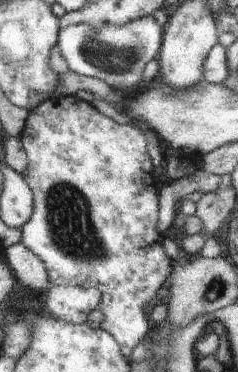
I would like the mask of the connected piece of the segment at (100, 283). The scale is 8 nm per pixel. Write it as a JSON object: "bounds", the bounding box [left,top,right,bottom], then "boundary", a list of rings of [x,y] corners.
{"bounds":[20,96,176,356],"boundary":[[[55,96],[51,97],[41,104],[38,104],[30,111],[26,120],[25,128],[20,136],[21,142],[28,154],[28,169],[25,171],[23,178],[29,184],[34,192],[34,213],[31,215],[29,222],[22,227],[22,242],[27,248],[30,248],[45,263],[53,285],[77,285],[86,289],[97,289],[102,294],[100,307],[98,310],[104,316],[99,327],[110,335],[113,335],[120,344],[121,352],[126,356],[131,356],[133,348],[139,344],[147,344],[147,334],[149,334],[149,317],[145,314],[145,306],[151,302],[157,302],[159,290],[163,284],[168,282],[176,266],[173,266],[172,259],[166,253],[164,242],[167,239],[159,233],[159,190],[156,174],[153,172],[153,160],[149,156],[149,144],[141,128],[137,125],[124,125],[115,122],[113,118],[105,116],[93,107],[90,103],[81,100],[77,96]]]}

